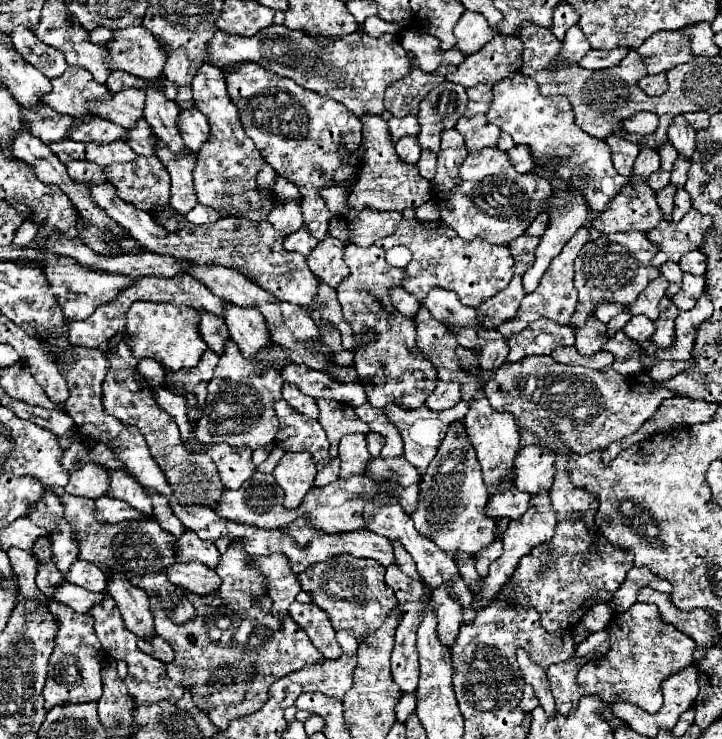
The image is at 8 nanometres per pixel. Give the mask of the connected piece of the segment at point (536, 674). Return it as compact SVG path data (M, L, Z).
M517 650L517 660L523 672L523 680L527 684L533 686L535 696L539 698L539 704L543 706L543 710L553 716L555 710L555 702L553 702L553 694L549 690L549 678L547 678L547 670L543 666L539 666L537 662L531 660L531 656L525 650Z

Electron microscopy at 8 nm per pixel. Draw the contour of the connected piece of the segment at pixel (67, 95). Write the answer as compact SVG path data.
M69 66L61 78L53 78L51 82L51 92L43 94L41 100L59 114L89 118L93 112L87 108L87 100L109 100L107 86L95 82L93 76L81 66Z

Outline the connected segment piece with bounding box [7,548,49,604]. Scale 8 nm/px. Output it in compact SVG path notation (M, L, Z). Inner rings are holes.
M9 548L7 554L11 558L13 572L15 572L17 580L19 580L19 592L25 598L33 598L33 600L39 600L41 604L47 604L49 600L39 592L39 588L35 584L37 560L33 558L33 554L31 552L25 552L25 550L17 550L17 548Z

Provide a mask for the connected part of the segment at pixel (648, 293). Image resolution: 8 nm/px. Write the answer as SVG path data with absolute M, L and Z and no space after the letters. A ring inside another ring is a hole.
M663 276L649 282L649 286L643 290L643 294L629 306L629 312L631 314L643 314L651 320L657 320L657 316L659 316L657 306L659 306L659 300L665 296L665 288L667 288L667 282Z

